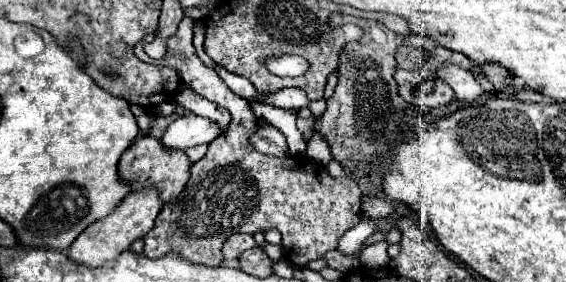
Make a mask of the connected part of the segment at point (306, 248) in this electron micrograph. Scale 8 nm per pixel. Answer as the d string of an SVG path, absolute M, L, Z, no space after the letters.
M184 16L178 26L178 32L168 40L168 58L162 58L160 62L154 62L144 54L144 44L154 42L154 36L144 36L134 46L134 54L142 62L174 66L178 70L180 78L190 86L194 84L194 90L198 90L200 96L208 98L210 102L216 102L222 108L228 108L228 112L232 114L232 120L230 120L228 130L208 144L206 156L202 160L198 160L196 164L192 164L192 176L190 176L184 192L180 194L180 198L176 198L174 202L170 202L162 208L162 212L156 218L154 228L144 236L144 252L142 254L148 258L160 258L166 252L178 252L184 258L188 258L190 262L218 266L222 262L222 244L226 242L226 238L230 238L230 234L240 234L240 232L256 234L256 232L266 232L270 228L274 228L282 234L284 258L288 262L292 262L294 266L306 266L308 262L322 258L328 250L336 250L340 236L360 220L362 194L360 194L358 184L352 180L344 180L344 182L334 180L322 166L316 166L306 156L302 156L302 160L298 160L298 158L280 160L280 158L272 158L272 156L266 156L266 154L254 150L250 146L250 136L260 128L260 124L258 124L258 118L254 116L254 112L250 110L250 102L240 98L238 94L234 94L214 70L206 68L200 62L200 58L194 54L194 46L192 46L192 28L194 28L194 18Z

